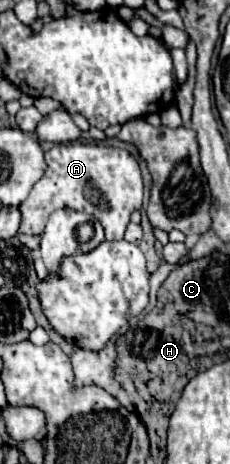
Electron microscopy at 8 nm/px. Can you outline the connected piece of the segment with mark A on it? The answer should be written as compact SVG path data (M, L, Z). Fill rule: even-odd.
M66 143L52 145L44 159L46 171L42 179L32 187L28 199L20 205L20 233L42 235L50 213L68 207L94 215L102 223L106 239L120 241L126 225L130 223L130 215L142 207L144 199L144 181L136 157L122 147L110 147L106 143Z

